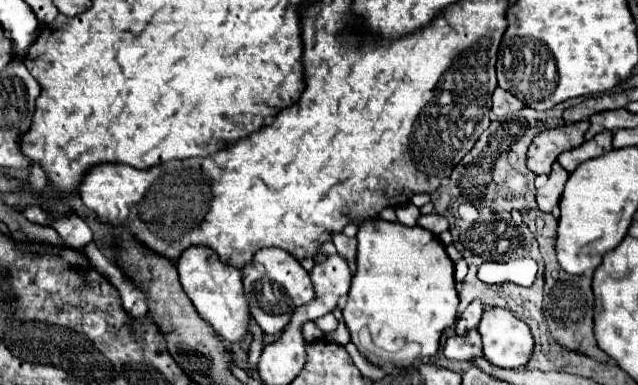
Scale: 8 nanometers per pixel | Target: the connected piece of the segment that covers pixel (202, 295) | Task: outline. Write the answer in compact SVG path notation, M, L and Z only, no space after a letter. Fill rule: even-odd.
M188 247L180 259L178 259L178 275L180 283L184 287L184 293L190 297L194 303L198 315L208 321L214 331L228 343L232 341L242 341L244 335L248 333L248 321L250 321L250 309L248 301L244 297L244 287L242 287L242 273L238 267L232 267L224 263L216 251L210 247Z

